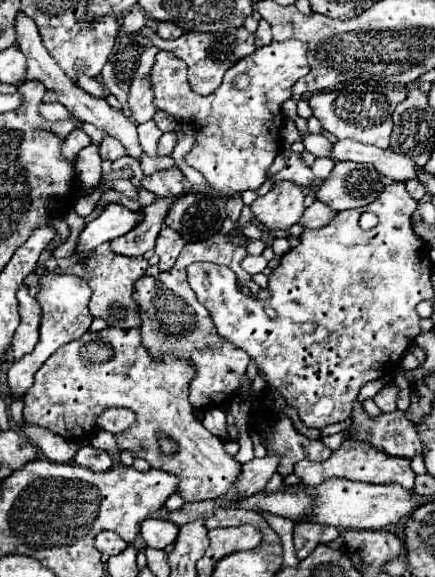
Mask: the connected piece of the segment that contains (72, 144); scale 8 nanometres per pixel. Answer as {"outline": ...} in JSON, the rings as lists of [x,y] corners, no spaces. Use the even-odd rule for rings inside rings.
{"outline":[[[76,128],[76,130],[72,130],[72,132],[66,136],[62,154],[64,154],[68,160],[74,160],[76,154],[78,154],[82,148],[86,148],[88,144],[92,144],[90,136],[88,136],[82,128]]]}

